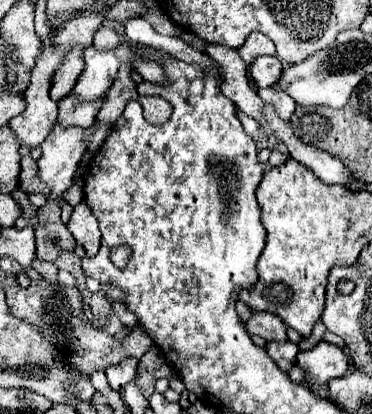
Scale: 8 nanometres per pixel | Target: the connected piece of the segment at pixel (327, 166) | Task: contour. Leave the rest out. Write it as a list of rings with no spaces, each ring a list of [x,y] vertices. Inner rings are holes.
[[[266,104],[266,120],[268,124],[272,126],[274,134],[278,138],[282,138],[282,142],[286,144],[288,148],[288,154],[304,164],[308,170],[314,172],[314,176],[318,176],[324,184],[340,184],[344,188],[350,188],[352,182],[356,182],[356,178],[352,176],[350,168],[346,168],[340,160],[336,160],[334,156],[330,156],[328,152],[322,152],[314,146],[308,146],[304,142],[300,142],[294,134],[292,134],[292,128],[288,122],[282,122],[276,114],[274,114],[274,108],[272,104]]]

